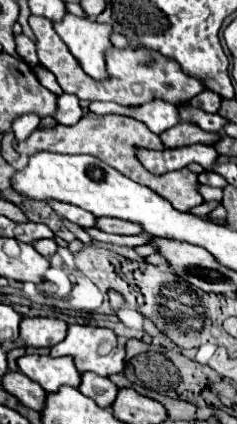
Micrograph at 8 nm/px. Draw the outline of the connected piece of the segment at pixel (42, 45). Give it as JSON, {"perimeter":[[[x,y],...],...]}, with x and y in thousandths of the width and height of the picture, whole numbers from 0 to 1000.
{"perimeter":[[[127,38],[118,42],[118,57],[127,57],[127,66],[152,85],[143,104],[152,104],[160,142],[194,165],[211,165],[236,179],[253,208],[278,222],[312,222],[338,236],[371,236],[371,241],[464,236],[464,241],[489,241],[506,250],[599,250],[599,245],[616,245],[633,236],[658,236],[658,231],[684,231],[717,245],[768,250],[768,245],[793,245],[819,226],[835,226],[861,212],[844,189],[819,189],[819,184],[785,179],[751,160],[751,146],[684,132],[675,123],[641,123],[650,137],[667,137],[667,142],[650,142],[633,156],[616,156],[608,142],[616,142],[624,123],[557,118],[557,113],[456,113],[447,132],[439,132],[456,179],[439,189],[397,189],[346,165],[329,142],[295,127],[278,104],[245,90],[245,80],[219,66],[219,52],[211,47],[169,47],[169,42],[177,38]]]}

